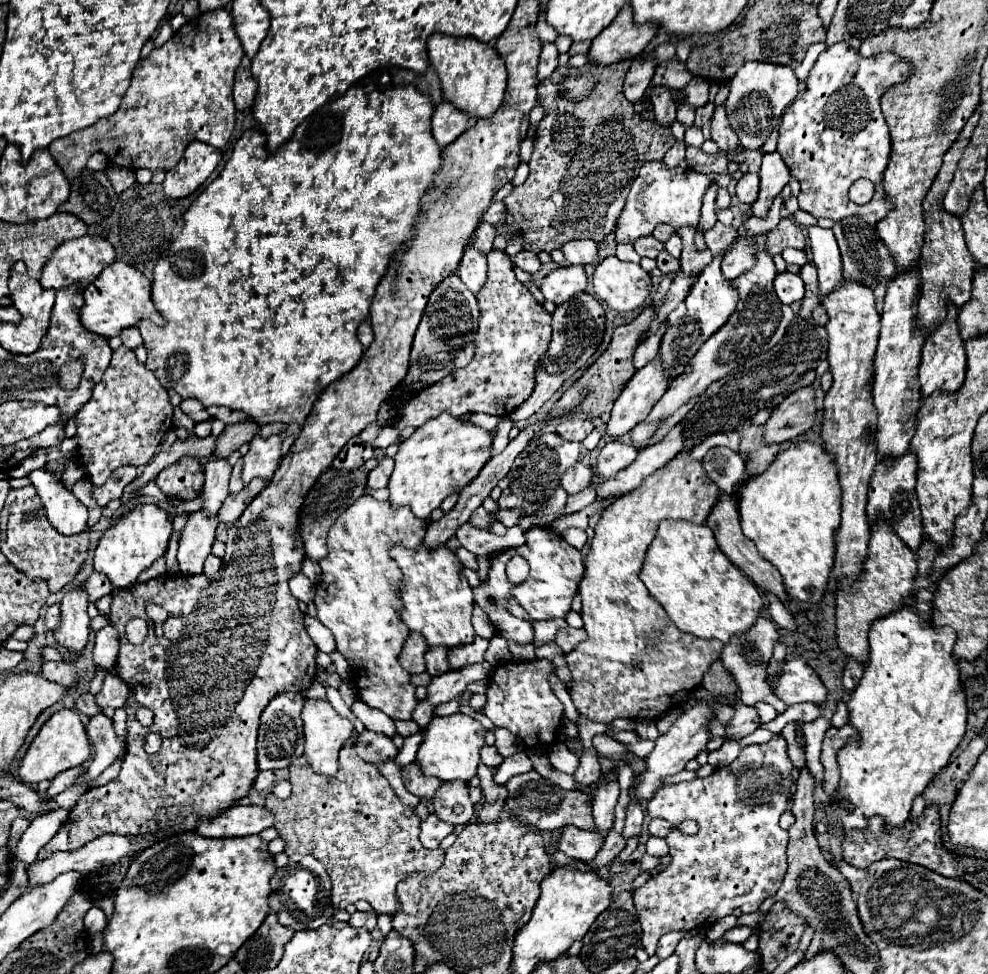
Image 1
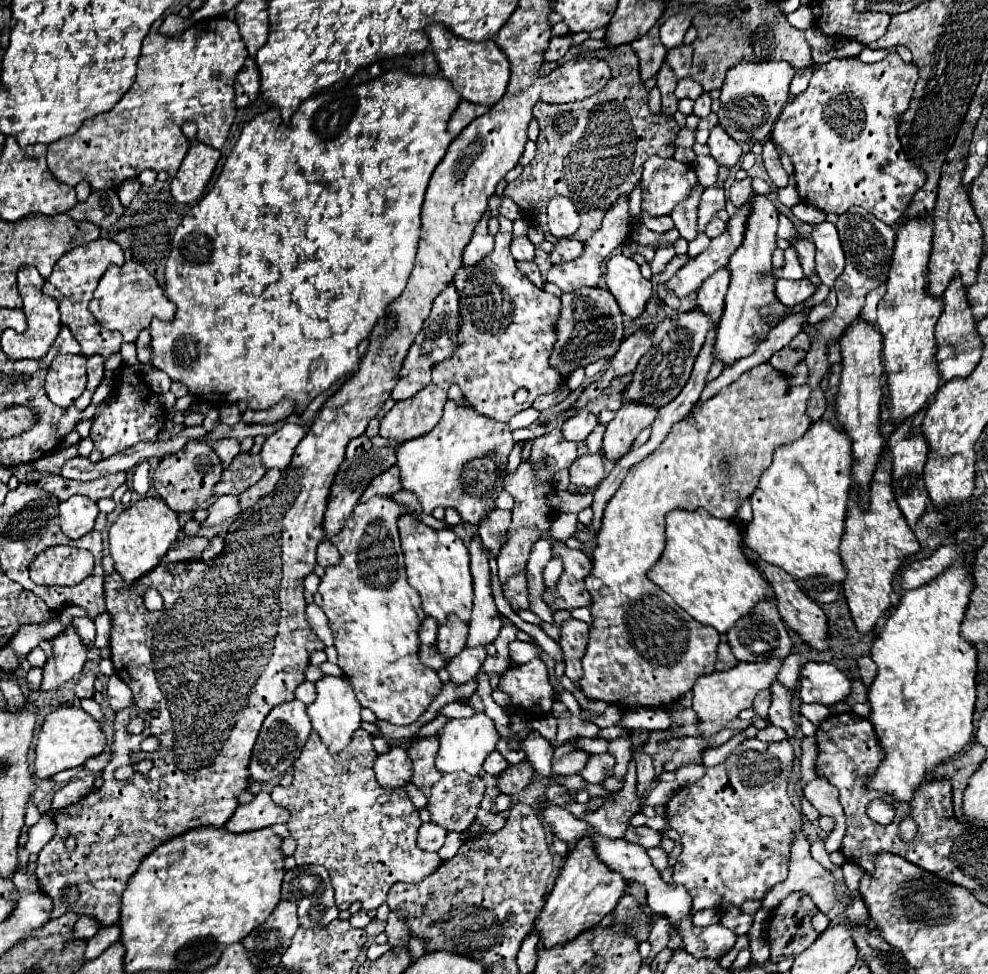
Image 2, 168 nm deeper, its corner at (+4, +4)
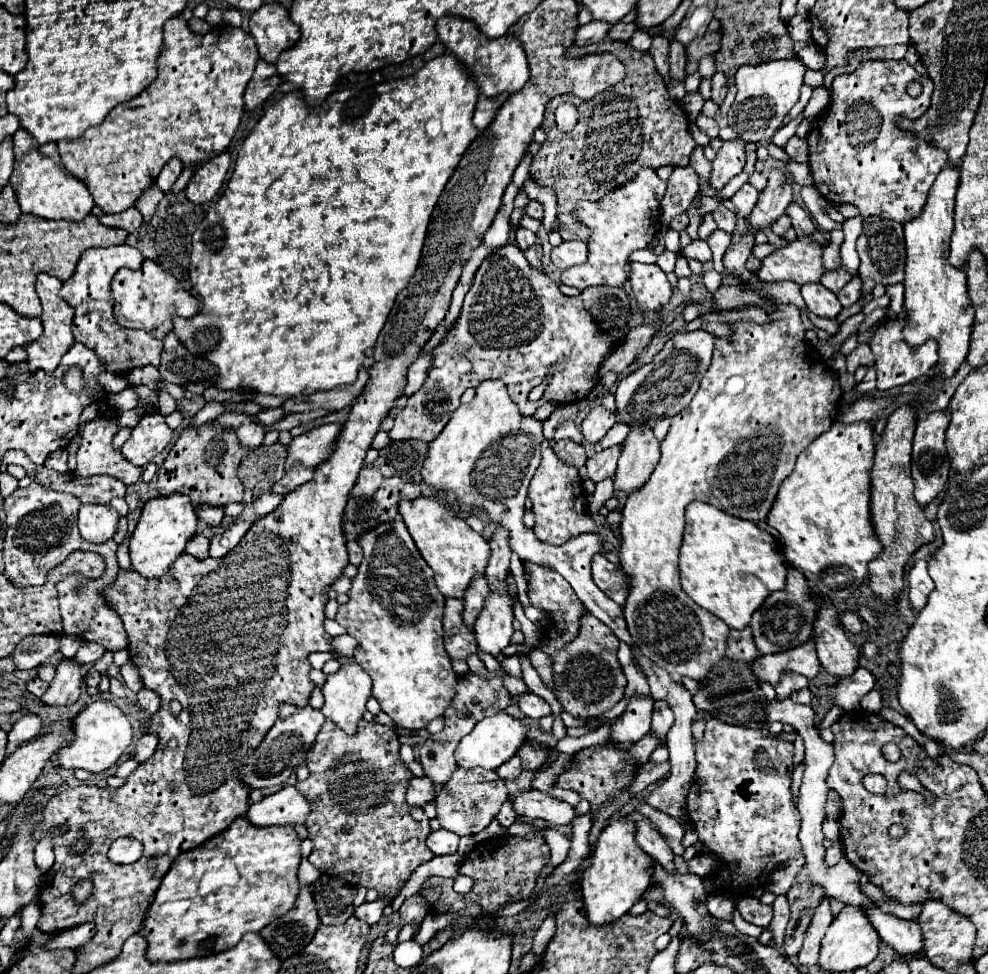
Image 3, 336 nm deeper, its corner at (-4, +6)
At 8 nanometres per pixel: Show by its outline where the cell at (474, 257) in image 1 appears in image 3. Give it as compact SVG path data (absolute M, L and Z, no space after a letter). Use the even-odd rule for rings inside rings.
M513 183L507 185L505 195L503 195L503 203L489 227L489 231L483 237L483 243L487 247L503 247L509 241L509 233L511 233L511 213L513 213L513 201L515 195L519 193L519 187L515 187Z

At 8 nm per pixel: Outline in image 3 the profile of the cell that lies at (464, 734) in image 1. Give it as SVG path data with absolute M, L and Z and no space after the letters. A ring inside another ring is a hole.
M497 713L493 717L485 717L477 727L465 735L455 751L457 765L463 769L471 767L483 767L483 769L497 769L505 761L509 761L513 755L517 755L517 749L525 743L527 739L527 727L521 723L521 719L503 713Z

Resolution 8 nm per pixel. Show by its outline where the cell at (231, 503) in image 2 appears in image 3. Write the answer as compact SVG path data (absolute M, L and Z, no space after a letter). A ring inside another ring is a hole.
M267 491L265 495L253 501L253 509L257 511L259 517L265 517L281 505L281 499L285 499L285 495L271 495L271 491Z

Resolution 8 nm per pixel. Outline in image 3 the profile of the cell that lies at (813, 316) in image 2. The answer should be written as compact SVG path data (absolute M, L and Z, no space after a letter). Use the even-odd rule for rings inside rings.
M853 277L841 291L839 291L839 303L843 305L843 307L849 307L849 305L853 305L855 301L859 301L861 299L861 279L859 277Z

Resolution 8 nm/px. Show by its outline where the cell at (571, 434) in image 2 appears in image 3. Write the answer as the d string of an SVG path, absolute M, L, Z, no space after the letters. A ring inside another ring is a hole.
M599 405L593 407L585 417L585 421L581 423L581 433L587 443L599 443L615 423L617 423L617 415L605 409L603 405Z

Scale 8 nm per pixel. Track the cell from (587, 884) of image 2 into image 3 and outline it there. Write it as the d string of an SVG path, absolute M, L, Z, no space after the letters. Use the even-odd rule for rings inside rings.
M621 817L611 821L599 835L599 841L591 855L593 863L589 869L585 869L581 881L585 915L593 925L605 925L625 915L653 883L653 859L645 855L641 847L637 847L635 833L637 831L633 827L633 821Z

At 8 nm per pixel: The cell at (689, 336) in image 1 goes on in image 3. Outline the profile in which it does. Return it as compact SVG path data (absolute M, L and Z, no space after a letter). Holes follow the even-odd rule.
M703 329L693 333L677 333L649 365L621 379L615 391L619 421L627 425L649 425L651 421L673 417L685 409L697 393L699 381L711 363L713 341L715 337Z

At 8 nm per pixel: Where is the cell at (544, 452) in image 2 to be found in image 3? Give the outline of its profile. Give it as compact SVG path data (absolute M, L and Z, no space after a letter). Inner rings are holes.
M561 439L561 441L557 441L555 447L553 447L553 451L555 451L555 455L557 455L561 461L565 461L565 463L569 463L569 465L575 465L575 467L583 467L585 461L587 461L585 447L573 443L571 439Z

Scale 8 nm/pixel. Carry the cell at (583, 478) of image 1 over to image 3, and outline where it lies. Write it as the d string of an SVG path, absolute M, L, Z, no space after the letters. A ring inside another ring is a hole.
M615 445L611 449L603 449L587 459L587 475L591 481L603 481L607 477L615 475L617 459L621 457L621 445Z

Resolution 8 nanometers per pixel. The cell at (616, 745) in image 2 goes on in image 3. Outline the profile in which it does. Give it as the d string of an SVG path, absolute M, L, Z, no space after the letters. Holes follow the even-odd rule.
M633 695L627 703L625 713L611 725L613 741L639 741L651 729L653 713L651 695Z

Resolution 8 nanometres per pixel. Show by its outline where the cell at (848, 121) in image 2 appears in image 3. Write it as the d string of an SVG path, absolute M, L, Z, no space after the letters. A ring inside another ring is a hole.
M905 59L901 61L865 61L851 75L835 77L833 81L833 97L829 103L829 111L825 117L819 117L813 123L813 129L807 137L809 141L809 165L815 179L815 187L819 193L831 203L851 203L859 207L863 217L877 215L883 219L893 219L899 223L907 223L915 219L925 203L931 185L935 183L937 173L947 163L945 151L927 145L917 139L911 131L901 131L895 125L895 117L907 115L911 121L919 119L931 103L933 95L933 79L927 75L919 75ZM919 81L923 85L923 93L919 97L907 95L907 83Z

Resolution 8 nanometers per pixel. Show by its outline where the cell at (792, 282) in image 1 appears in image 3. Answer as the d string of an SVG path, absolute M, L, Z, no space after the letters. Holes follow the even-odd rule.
M811 283L811 285L803 285L801 289L803 299L807 303L807 309L819 317L825 319L835 319L841 313L841 303L837 299L835 293L831 293L827 287L823 287L821 283Z

